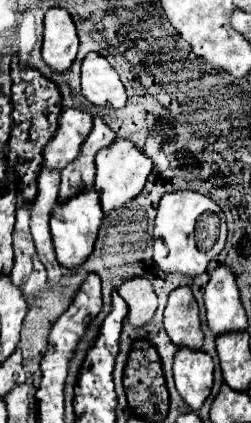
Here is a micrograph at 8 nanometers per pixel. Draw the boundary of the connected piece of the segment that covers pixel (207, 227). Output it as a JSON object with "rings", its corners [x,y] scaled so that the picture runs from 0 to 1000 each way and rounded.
{"rings":[[[769,449],[673,454],[641,468],[633,501],[618,515],[610,563],[618,563],[610,615],[649,643],[793,652],[817,643],[841,610],[865,605],[896,582],[904,563],[896,506],[857,473],[793,454]]]}

